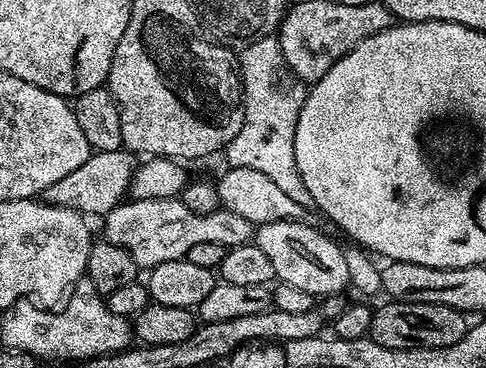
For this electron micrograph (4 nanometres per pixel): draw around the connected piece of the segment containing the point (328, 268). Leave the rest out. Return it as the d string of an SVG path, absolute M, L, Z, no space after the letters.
M289 221L286 223L262 223L255 228L254 241L262 253L266 253L268 260L274 265L274 273L279 282L295 285L313 297L336 297L340 290L349 286L346 267L345 248L339 247L328 235L323 235L316 227L311 227L308 221Z

